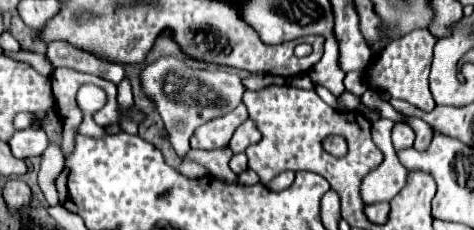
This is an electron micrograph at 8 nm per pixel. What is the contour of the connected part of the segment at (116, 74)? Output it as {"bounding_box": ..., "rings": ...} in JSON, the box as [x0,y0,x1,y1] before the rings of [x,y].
{"bounding_box":[46,40,123,84],"rings":[[[63,40],[49,42],[46,56],[53,62],[55,68],[65,66],[65,68],[73,68],[73,70],[79,70],[79,72],[89,72],[89,74],[101,76],[105,80],[111,80],[115,84],[119,84],[123,80],[121,64],[101,60],[95,54],[73,48],[69,42],[63,42]]]}

